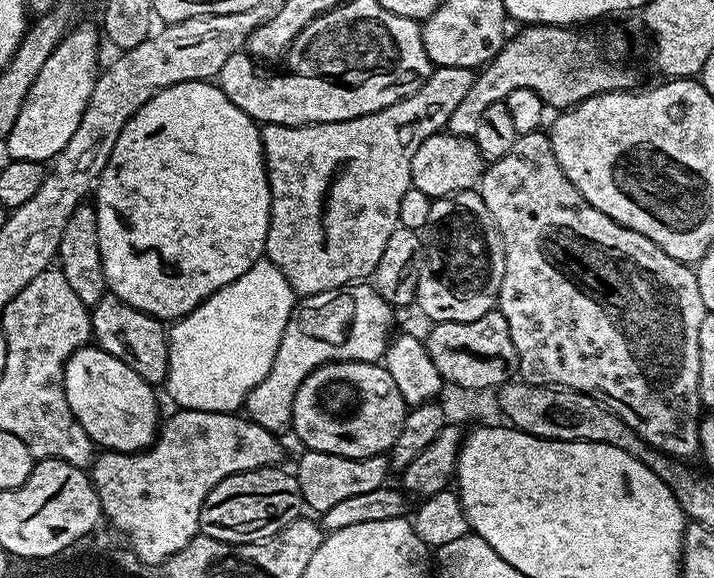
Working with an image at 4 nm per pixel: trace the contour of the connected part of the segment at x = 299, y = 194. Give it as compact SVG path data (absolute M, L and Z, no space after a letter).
M458 66L433 67L430 78L418 91L410 94L410 98L394 102L394 106L386 106L374 114L366 114L342 122L326 122L325 124L303 124L302 126L265 124L261 127L260 137L264 147L264 165L268 171L268 187L272 195L272 209L270 210L264 251L267 260L274 266L278 266L278 270L282 270L286 282L290 282L293 293L297 297L313 296L319 292L340 288L343 284L355 284L371 277L373 270L378 266L378 258L382 258L382 250L386 250L386 241L389 240L390 234L394 234L394 230L399 225L398 205L402 203L402 197L405 196L406 190L412 187L412 159L414 153L418 151L418 146L422 146L422 142L426 142L426 138L430 138L447 125L450 114L454 114L458 102L462 102L462 98L466 98L466 90L470 90L473 79L474 72L471 68L459 68Z

